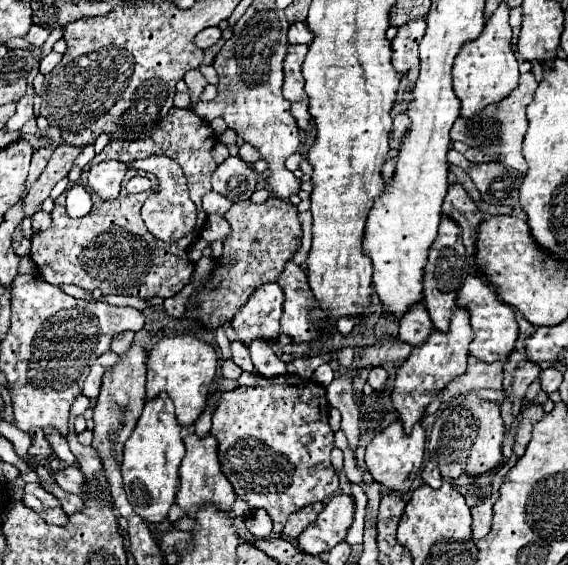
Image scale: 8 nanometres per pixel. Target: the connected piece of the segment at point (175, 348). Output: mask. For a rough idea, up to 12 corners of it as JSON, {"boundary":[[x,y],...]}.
{"boundary":[[192,333],[148,353],[146,401],[166,393],[180,427],[200,417],[216,353]]}

